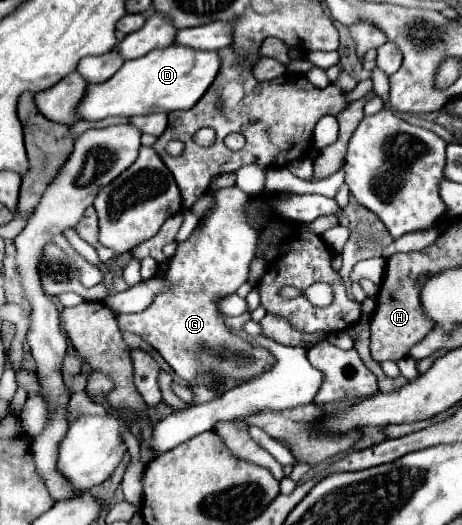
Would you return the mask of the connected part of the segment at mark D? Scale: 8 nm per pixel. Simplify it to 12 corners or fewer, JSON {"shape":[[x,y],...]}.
{"shape":[[173,43],[89,85],[85,121],[188,110],[217,51]]}

